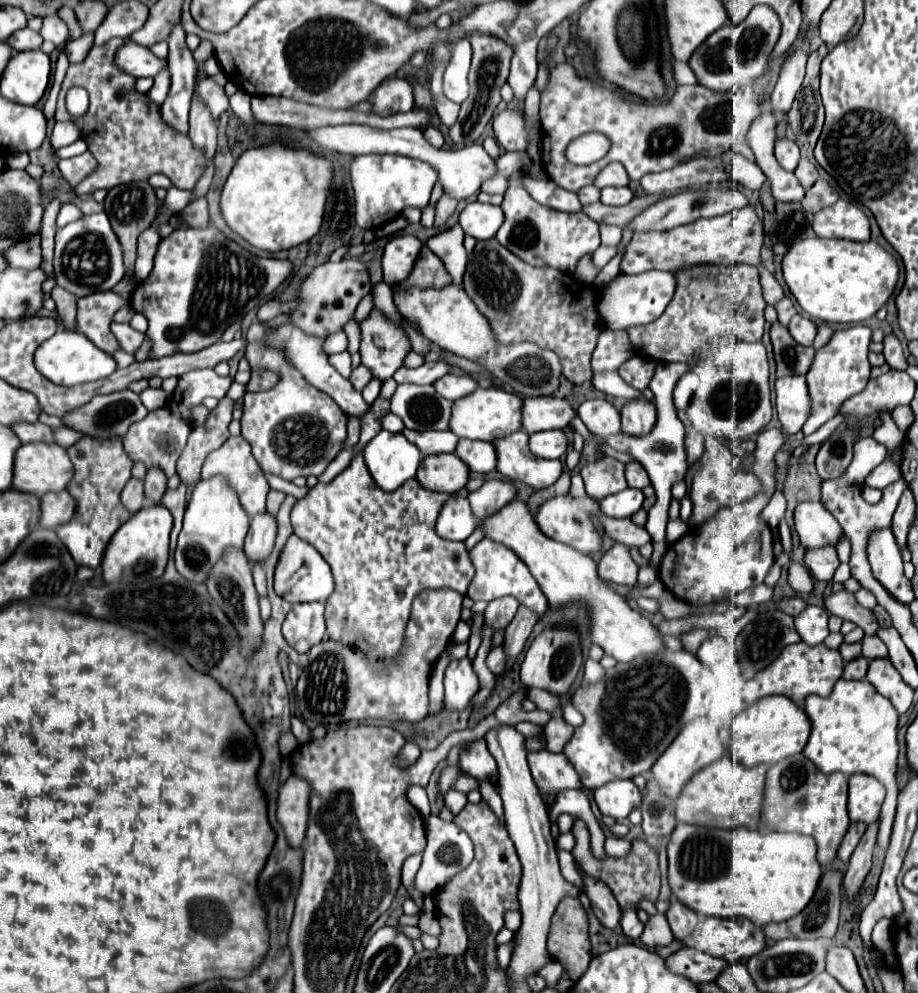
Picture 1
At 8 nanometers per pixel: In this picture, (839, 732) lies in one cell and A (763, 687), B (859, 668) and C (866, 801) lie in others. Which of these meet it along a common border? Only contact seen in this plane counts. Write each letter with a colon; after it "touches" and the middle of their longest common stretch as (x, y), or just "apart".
A: touches (821, 695)
B: touches (853, 679)
C: touches (883, 786)

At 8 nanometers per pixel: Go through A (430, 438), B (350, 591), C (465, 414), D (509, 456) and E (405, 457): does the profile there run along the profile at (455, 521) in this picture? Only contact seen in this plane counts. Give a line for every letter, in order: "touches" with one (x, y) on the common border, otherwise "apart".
A: apart
B: touches (435, 523)
C: apart
D: apart
E: apart

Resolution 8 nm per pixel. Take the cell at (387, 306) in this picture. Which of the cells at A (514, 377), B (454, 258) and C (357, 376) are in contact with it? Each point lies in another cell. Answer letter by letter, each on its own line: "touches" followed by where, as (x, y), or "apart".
A: touches (395, 305)
B: apart
C: apart

